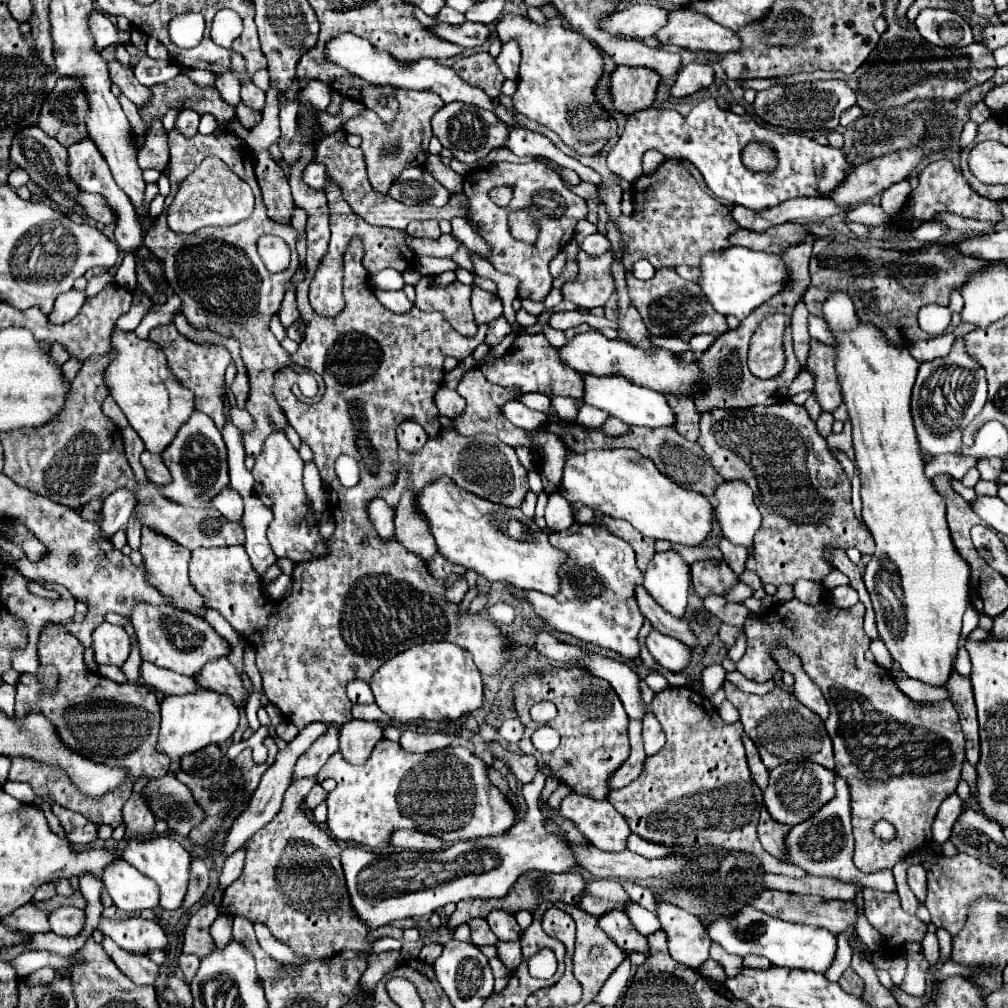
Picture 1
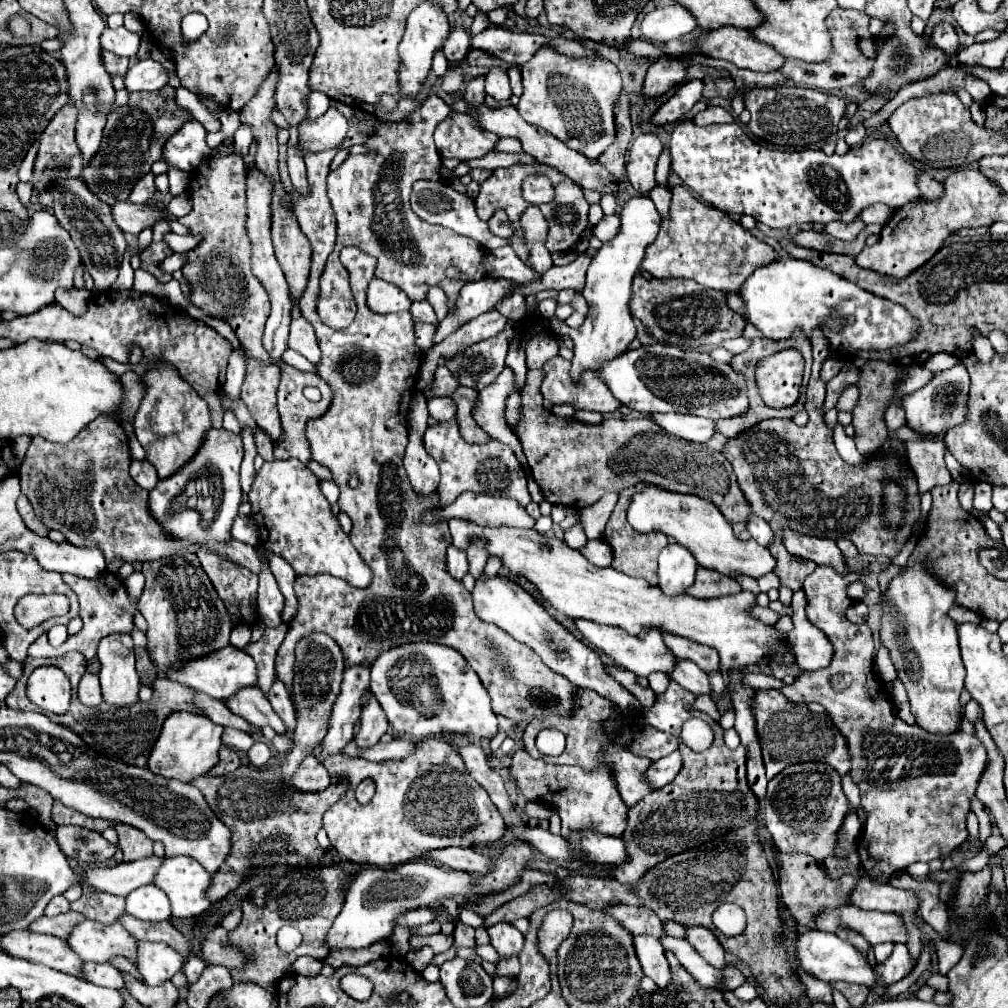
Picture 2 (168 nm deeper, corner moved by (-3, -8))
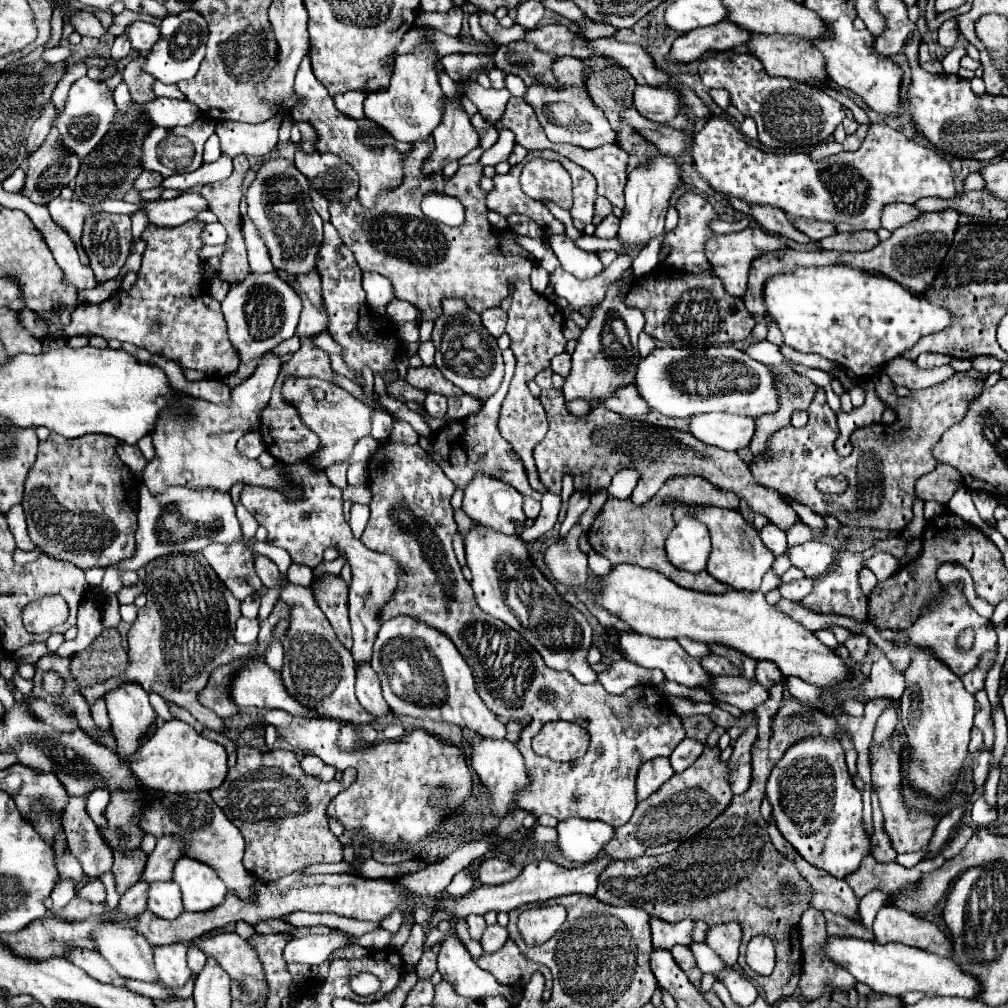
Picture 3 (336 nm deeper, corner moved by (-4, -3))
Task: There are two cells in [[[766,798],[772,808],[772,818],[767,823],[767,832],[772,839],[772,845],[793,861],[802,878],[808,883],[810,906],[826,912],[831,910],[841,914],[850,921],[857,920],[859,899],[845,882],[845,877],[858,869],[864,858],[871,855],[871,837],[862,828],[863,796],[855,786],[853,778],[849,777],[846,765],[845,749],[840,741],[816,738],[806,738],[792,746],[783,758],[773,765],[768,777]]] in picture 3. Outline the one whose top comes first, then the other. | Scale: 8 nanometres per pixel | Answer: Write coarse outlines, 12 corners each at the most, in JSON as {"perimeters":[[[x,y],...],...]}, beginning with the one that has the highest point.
{"perimeters":[[[840,741],[797,742],[765,795],[778,831],[845,879],[871,855]],[[767,823],[772,845],[793,861],[811,890],[811,907],[857,920],[859,899],[845,879],[804,860]]]}

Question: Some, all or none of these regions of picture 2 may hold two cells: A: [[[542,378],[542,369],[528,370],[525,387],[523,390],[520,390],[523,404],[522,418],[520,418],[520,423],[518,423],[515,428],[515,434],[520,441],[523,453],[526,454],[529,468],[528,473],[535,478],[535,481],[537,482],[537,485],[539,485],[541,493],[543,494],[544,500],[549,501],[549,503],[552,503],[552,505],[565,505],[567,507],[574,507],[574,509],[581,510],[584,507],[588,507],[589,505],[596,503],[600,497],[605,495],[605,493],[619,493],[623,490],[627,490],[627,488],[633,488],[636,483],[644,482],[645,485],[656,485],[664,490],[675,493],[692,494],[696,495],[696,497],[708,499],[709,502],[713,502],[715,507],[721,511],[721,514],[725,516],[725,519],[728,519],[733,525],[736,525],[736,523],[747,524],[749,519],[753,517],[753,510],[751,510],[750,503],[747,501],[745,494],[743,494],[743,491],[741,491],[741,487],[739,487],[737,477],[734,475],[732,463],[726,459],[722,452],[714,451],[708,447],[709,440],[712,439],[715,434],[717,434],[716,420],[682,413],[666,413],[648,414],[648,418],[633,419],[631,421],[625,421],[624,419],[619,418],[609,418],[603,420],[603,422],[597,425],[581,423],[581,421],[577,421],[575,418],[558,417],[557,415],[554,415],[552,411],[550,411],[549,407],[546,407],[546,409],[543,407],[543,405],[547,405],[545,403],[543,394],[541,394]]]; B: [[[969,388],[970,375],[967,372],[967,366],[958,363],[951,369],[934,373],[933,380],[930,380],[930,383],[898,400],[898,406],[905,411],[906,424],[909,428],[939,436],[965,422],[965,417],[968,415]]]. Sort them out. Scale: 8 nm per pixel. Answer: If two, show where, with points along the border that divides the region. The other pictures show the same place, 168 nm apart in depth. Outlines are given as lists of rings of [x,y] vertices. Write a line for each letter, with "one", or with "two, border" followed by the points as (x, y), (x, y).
A: two, border (648, 418), (656, 422), (671, 435), (692, 442), (707, 444)
B: one

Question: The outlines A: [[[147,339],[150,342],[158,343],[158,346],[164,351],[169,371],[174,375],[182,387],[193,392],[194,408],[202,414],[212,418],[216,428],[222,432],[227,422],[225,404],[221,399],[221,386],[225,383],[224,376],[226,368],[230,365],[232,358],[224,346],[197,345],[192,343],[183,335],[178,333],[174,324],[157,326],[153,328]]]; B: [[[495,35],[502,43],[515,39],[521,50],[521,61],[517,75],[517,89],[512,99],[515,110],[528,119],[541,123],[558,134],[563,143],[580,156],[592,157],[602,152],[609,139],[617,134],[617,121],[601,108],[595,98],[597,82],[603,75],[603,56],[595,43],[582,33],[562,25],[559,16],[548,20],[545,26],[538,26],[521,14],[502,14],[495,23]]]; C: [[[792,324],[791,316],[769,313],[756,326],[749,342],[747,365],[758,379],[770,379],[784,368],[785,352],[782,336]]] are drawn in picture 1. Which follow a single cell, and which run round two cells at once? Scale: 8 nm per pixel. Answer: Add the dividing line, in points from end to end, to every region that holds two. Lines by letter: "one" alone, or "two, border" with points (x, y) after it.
A: one
B: one
C: one

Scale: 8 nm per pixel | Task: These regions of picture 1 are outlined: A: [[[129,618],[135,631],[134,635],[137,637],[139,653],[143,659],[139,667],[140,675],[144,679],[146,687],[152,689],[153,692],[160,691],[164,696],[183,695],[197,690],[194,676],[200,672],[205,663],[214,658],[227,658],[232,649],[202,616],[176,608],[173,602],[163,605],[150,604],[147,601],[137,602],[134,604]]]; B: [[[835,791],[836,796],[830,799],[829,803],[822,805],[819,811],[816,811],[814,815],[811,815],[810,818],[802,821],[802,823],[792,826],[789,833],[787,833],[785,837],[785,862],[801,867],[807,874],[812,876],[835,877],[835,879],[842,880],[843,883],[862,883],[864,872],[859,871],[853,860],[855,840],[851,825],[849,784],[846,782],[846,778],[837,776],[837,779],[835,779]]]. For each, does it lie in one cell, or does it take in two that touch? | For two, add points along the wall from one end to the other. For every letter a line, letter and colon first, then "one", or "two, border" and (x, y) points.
A: two, border (143, 660), (149, 660), (159, 666), (175, 670), (178, 673), (193, 678)
B: one

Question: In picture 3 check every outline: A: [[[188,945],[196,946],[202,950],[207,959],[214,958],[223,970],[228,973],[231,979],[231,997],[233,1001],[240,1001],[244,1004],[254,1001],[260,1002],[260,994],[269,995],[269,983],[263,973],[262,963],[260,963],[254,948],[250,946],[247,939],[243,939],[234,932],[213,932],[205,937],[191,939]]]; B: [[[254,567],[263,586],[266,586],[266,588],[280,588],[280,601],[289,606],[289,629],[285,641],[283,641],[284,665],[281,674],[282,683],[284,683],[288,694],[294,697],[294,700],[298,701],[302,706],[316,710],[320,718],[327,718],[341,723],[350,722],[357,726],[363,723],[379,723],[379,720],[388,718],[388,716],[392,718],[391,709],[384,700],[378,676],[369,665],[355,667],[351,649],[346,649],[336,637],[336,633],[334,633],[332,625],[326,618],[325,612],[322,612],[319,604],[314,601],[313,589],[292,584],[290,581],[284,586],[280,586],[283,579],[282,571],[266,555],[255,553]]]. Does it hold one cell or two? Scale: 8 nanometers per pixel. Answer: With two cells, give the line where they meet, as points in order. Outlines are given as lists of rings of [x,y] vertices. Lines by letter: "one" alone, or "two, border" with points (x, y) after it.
A: one
B: two, border (356, 668), (354, 681), (355, 697), (375, 721)

